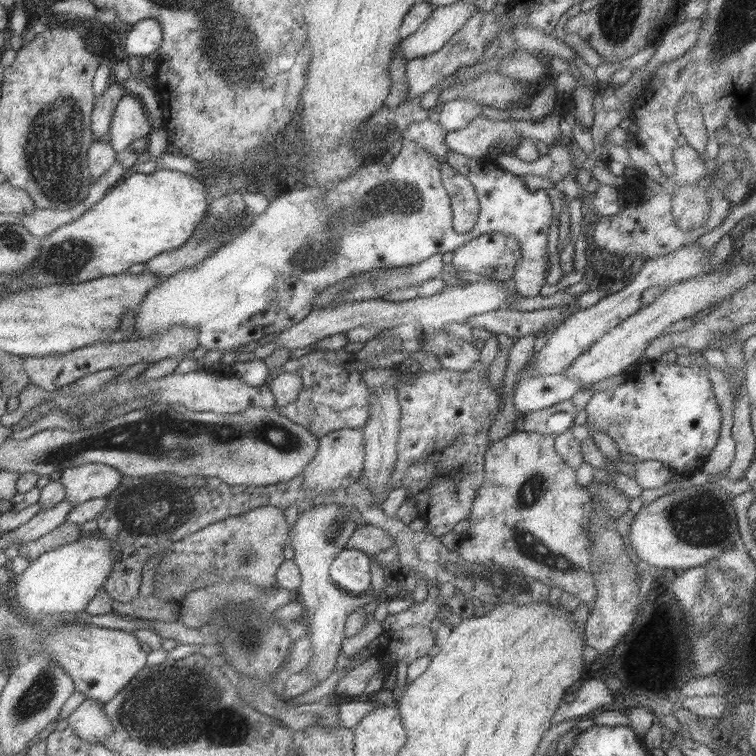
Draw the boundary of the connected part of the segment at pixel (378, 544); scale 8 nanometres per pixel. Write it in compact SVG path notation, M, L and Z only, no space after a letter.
M365 524L355 528L344 546L347 549L355 549L364 552L368 556L374 555L379 550L386 550L393 546L392 538L383 530L383 526L375 527Z

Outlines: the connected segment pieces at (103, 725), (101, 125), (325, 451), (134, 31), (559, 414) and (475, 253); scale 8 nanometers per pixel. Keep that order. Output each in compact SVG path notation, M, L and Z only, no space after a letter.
M84 699L65 720L75 730L77 738L89 744L105 742L113 730L102 711L102 703L97 700Z
M113 79L108 82L104 91L97 95L90 116L92 135L95 139L106 139L114 106L125 94L127 92L121 82Z
M340 428L332 430L318 439L314 457L302 471L303 486L316 493L324 493L331 489L346 487L359 480L364 461L362 429Z
M152 18L141 19L131 25L126 36L129 56L147 56L157 51L161 44L161 27Z
M570 400L561 401L547 408L526 412L523 415L523 430L539 434L554 434L565 432L573 425L577 410Z
M492 232L483 233L459 246L451 256L451 265L456 272L487 274L500 282L513 276L513 269L521 259L519 242L512 236Z

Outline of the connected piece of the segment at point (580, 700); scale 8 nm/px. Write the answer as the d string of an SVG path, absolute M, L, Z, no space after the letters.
M599 680L583 681L572 702L561 702L558 705L557 711L550 718L550 724L558 725L567 719L591 714L596 708L611 704L615 700L613 694L607 685Z

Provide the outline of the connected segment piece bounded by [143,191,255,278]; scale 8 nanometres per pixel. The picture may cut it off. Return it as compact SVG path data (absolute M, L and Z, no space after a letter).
M231 192L217 198L210 199L206 206L204 217L191 231L187 242L175 247L175 250L165 250L161 254L153 256L144 263L143 272L157 274L161 278L167 278L185 268L196 266L203 259L209 257L215 248L225 245L231 238L245 232L245 229L254 221L254 214L244 205L242 192Z

